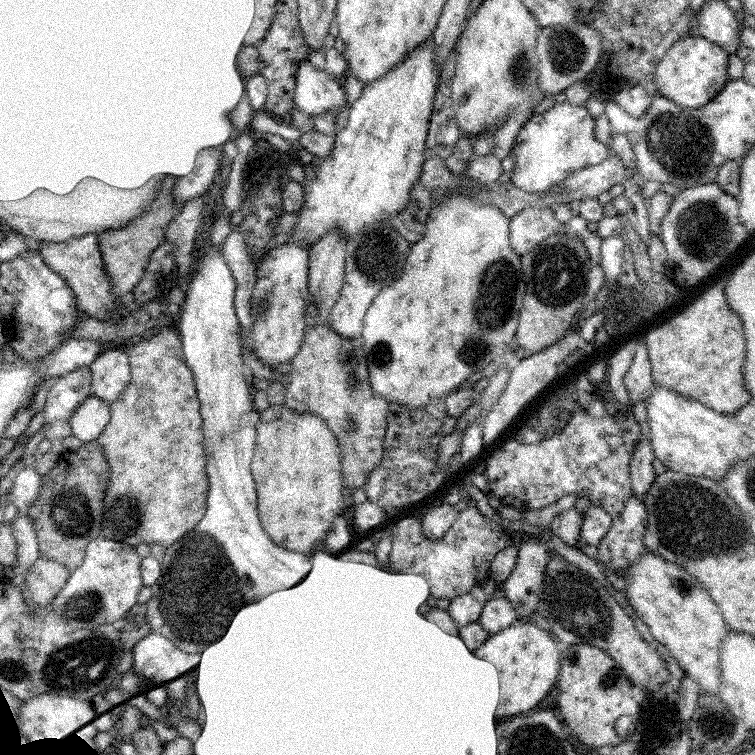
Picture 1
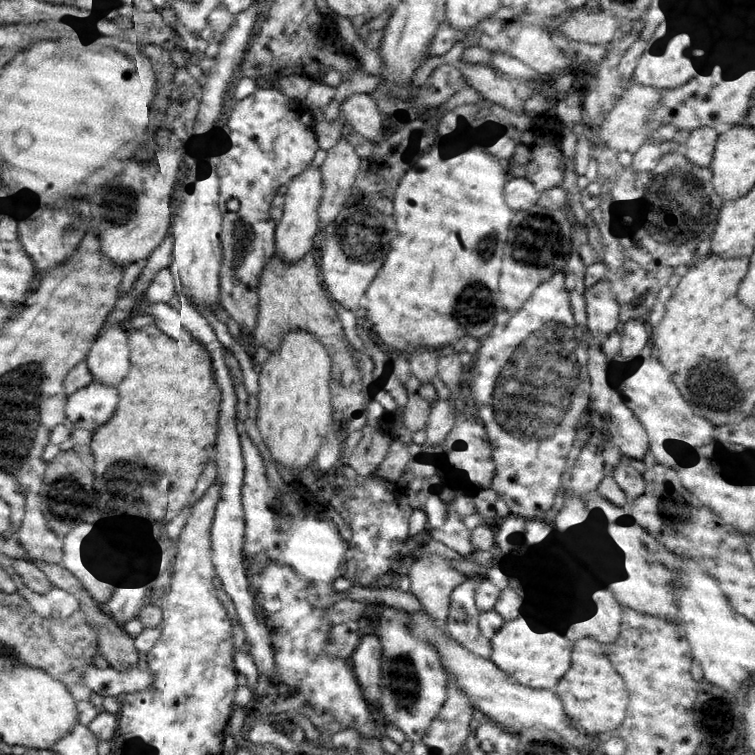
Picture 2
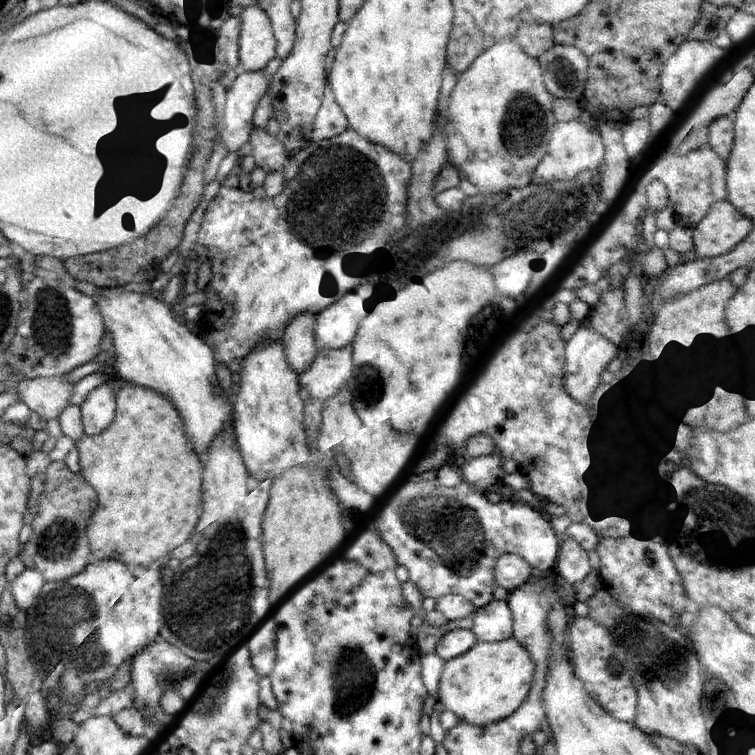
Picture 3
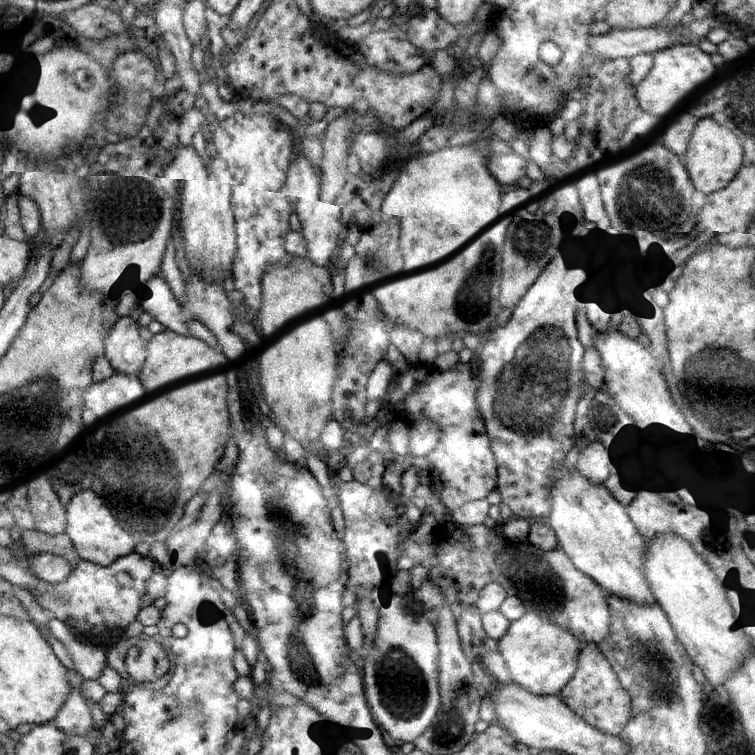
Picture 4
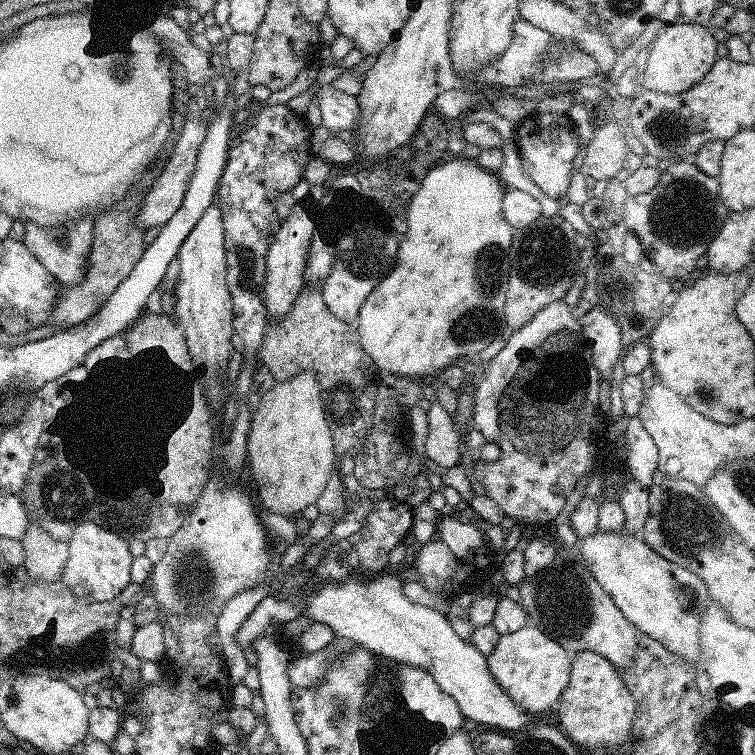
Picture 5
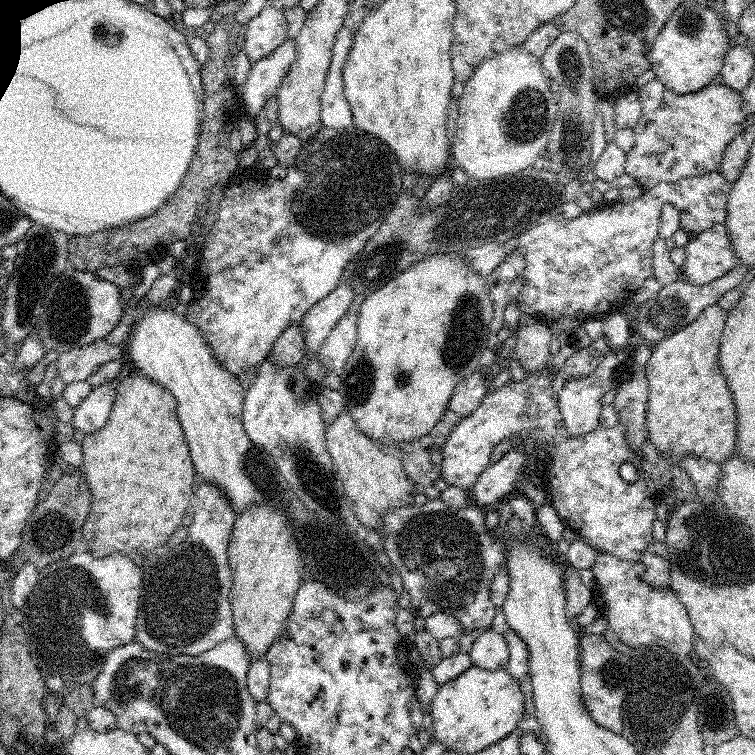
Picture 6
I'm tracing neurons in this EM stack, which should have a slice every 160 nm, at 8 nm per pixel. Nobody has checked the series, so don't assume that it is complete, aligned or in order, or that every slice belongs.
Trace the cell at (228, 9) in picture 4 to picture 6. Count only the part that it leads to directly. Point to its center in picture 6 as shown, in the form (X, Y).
(269, 29)

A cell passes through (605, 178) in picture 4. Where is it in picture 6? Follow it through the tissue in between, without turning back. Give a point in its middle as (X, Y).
(585, 268)

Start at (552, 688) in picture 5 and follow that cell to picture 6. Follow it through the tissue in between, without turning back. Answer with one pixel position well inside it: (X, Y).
(480, 708)

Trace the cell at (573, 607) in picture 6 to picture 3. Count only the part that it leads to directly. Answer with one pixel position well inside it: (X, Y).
(573, 561)

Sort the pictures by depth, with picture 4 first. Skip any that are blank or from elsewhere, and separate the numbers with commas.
4, 2, 5, 1, 3, 6

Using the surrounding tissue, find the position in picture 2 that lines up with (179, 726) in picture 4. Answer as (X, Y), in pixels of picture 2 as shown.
(173, 723)

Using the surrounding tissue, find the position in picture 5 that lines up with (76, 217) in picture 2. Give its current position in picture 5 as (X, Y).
(76, 207)

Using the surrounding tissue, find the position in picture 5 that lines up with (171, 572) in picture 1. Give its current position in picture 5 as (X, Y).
(165, 563)

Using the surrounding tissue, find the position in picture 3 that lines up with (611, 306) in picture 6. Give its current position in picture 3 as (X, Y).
(605, 283)

